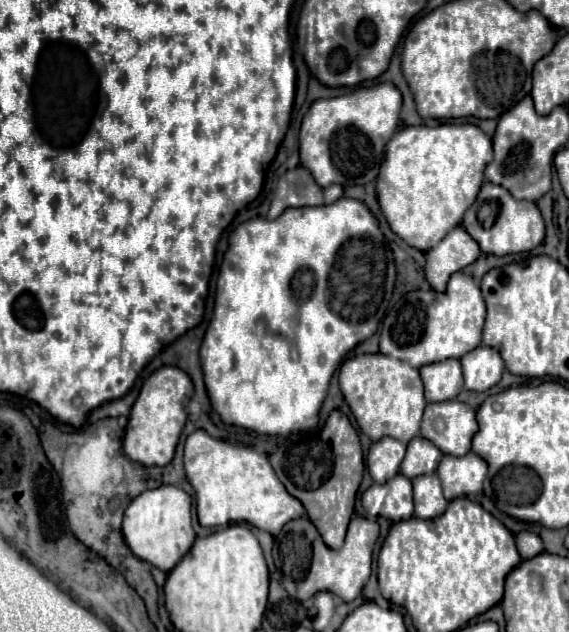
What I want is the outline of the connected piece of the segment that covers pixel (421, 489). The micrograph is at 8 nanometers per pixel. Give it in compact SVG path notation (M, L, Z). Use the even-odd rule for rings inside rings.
M423 474L413 478L413 496L417 518L435 518L447 508L447 500L443 498L437 474Z

